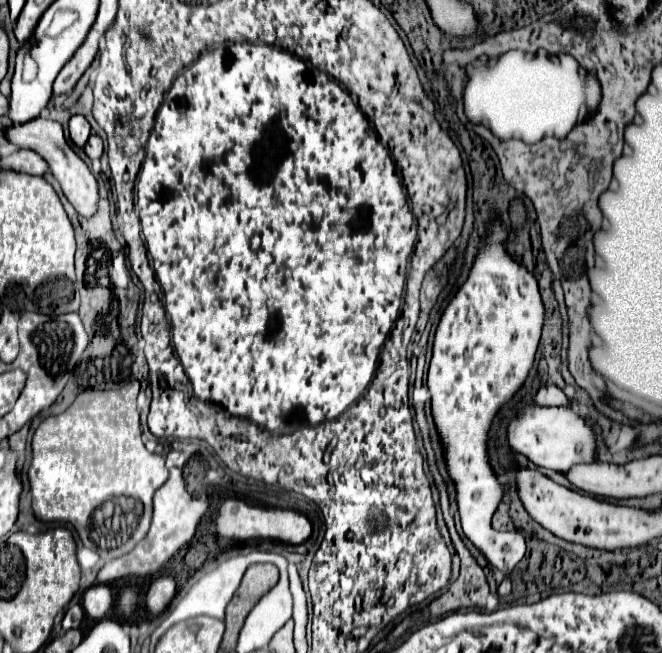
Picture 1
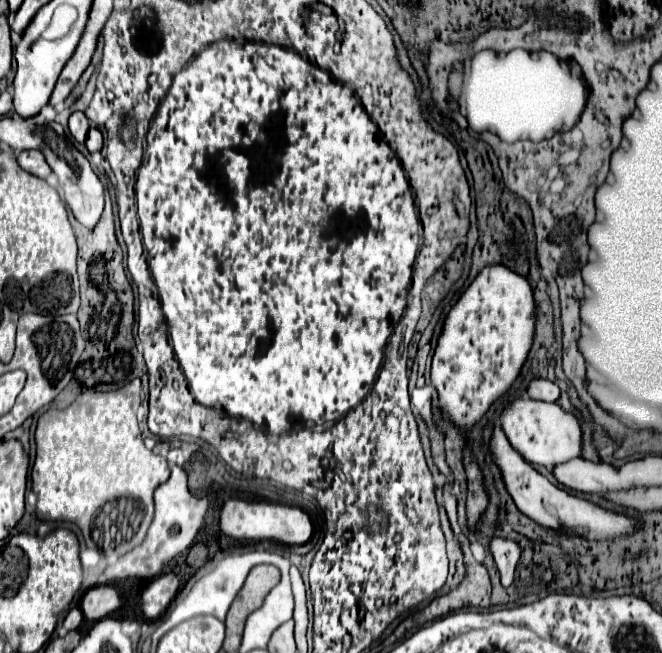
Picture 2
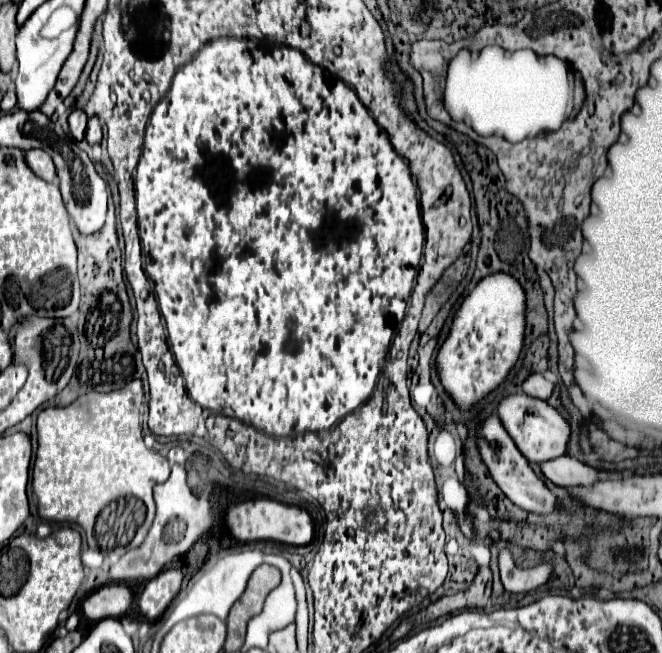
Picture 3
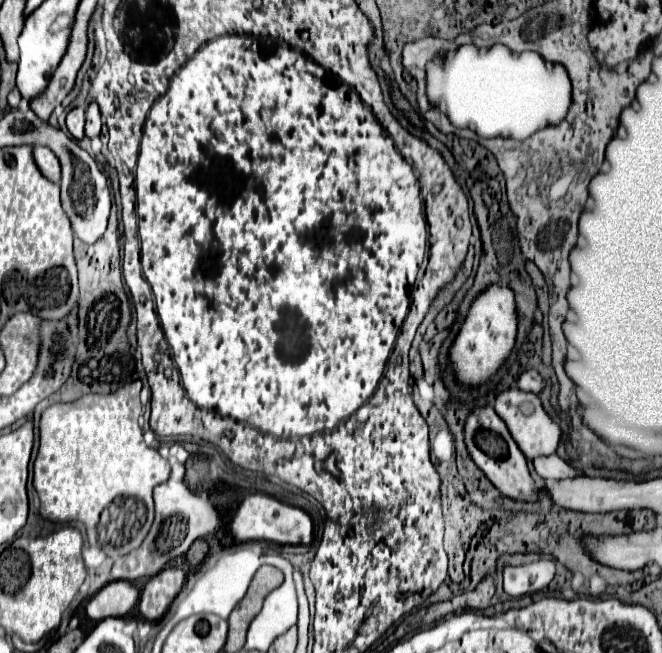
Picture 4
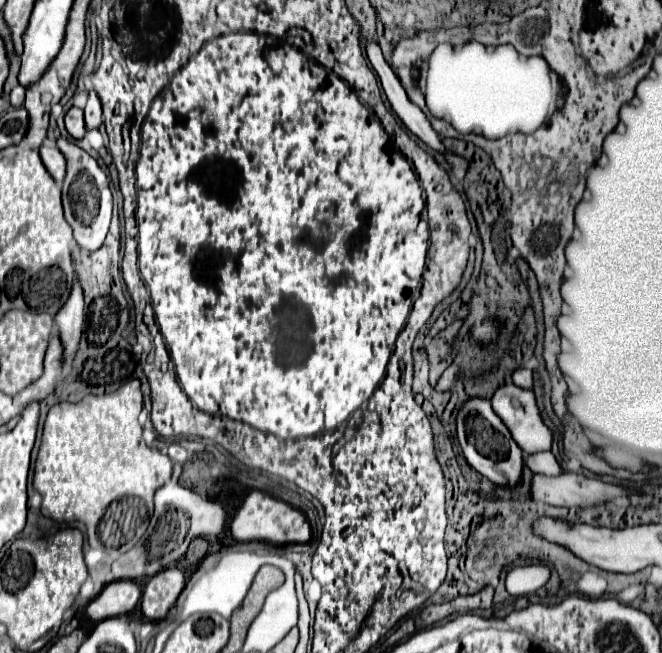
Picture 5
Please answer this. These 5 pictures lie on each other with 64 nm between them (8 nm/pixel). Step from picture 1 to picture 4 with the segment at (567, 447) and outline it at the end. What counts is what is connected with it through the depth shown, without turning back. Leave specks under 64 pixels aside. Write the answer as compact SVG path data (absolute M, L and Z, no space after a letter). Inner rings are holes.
M510 388L502 394L498 394L496 402L494 402L494 410L496 414L506 422L512 438L516 440L518 448L522 450L522 454L528 460L534 460L536 456L552 456L556 454L558 446L560 446L560 438L562 438L562 430L560 424L554 422L548 412L544 410L540 398L536 394L530 392L522 392L518 388Z

